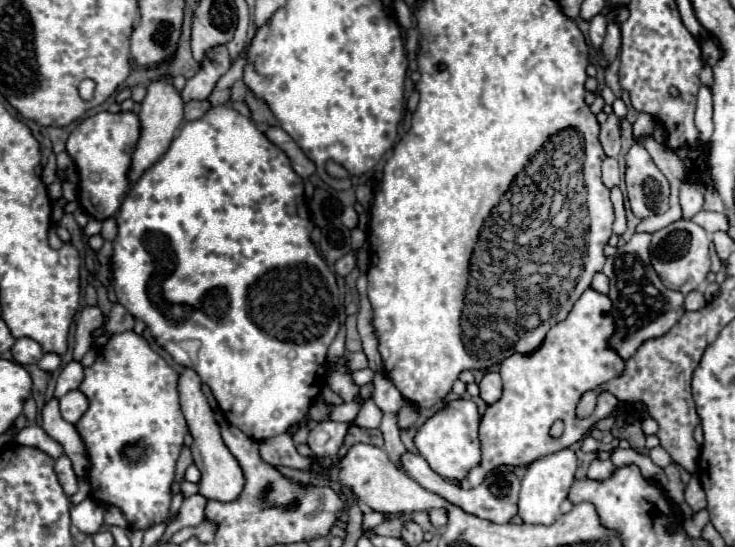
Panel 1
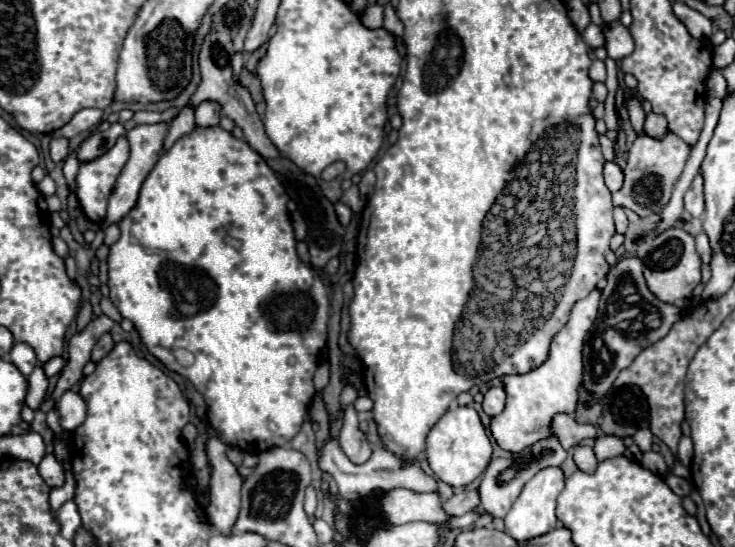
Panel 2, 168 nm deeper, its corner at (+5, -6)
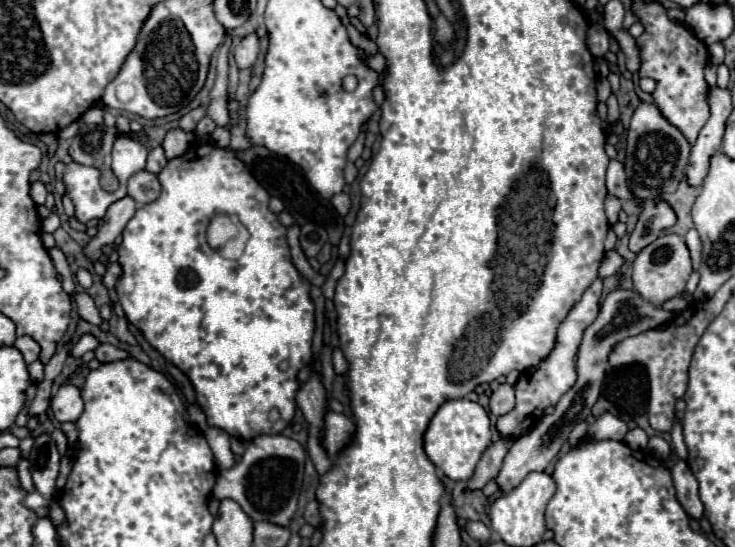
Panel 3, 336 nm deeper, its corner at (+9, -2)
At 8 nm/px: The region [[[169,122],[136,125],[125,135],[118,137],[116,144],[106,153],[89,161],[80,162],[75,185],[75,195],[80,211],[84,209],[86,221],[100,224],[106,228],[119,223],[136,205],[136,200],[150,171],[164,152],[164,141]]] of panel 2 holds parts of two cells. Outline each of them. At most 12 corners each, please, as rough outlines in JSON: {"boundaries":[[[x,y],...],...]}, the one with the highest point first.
{"boundaries":[[[169,122],[125,134],[129,159],[117,177],[102,228],[136,205],[143,181],[165,150]],[[122,135],[106,153],[80,162],[74,192],[88,223],[103,224],[128,159]]]}

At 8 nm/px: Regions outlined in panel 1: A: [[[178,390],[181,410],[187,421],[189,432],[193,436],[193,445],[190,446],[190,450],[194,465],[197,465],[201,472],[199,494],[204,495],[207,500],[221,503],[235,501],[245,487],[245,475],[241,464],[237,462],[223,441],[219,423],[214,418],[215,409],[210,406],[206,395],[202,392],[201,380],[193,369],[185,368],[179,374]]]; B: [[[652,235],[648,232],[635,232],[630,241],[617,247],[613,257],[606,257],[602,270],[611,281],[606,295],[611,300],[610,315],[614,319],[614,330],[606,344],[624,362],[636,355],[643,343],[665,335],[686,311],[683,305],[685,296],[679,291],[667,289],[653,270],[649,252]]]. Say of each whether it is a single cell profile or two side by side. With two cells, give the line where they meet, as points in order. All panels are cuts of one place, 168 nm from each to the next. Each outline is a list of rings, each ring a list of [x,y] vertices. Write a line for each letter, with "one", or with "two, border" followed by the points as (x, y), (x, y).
A: one
B: one

